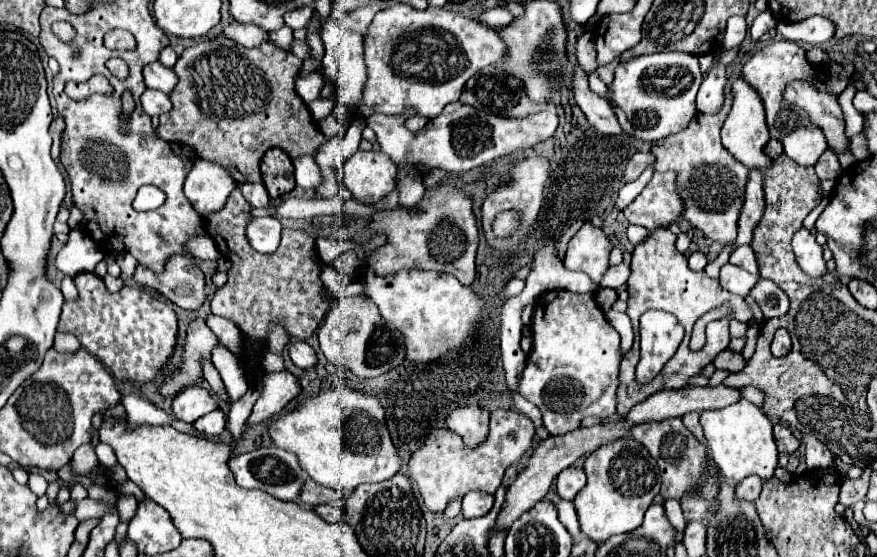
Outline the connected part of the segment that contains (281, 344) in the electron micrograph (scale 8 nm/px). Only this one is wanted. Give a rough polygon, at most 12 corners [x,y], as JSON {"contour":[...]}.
{"contour":[[282,324],[268,328],[268,352],[282,354],[290,342]]}

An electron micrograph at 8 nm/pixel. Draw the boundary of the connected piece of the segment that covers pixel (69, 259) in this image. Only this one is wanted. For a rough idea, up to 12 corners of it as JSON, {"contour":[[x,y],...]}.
{"contour":[[80,230],[54,260],[68,276],[94,272],[104,258],[100,248]]}

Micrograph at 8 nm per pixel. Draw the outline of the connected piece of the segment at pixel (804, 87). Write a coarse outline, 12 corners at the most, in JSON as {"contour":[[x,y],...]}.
{"contour":[[810,80],[786,88],[788,106],[808,112],[832,152],[846,150],[844,116],[836,96]]}

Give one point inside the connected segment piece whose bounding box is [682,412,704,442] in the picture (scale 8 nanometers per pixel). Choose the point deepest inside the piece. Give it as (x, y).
(692, 420)

